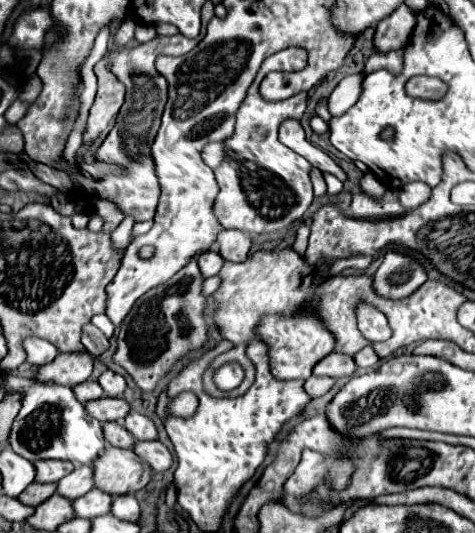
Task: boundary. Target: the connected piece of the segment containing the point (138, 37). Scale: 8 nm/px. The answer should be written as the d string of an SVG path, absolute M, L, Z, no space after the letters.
M139 23L137 29L135 29L135 41L137 41L137 43L147 43L147 41L151 41L155 35L157 35L157 31L155 31L153 25L143 25L143 23Z

